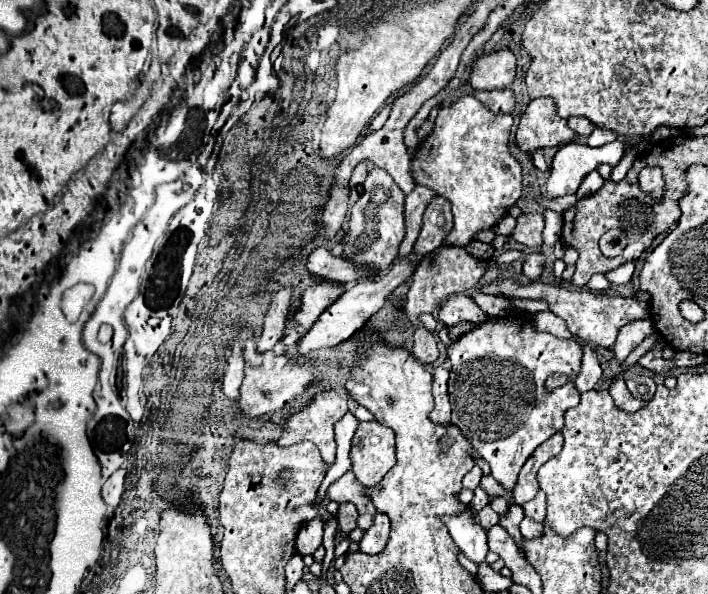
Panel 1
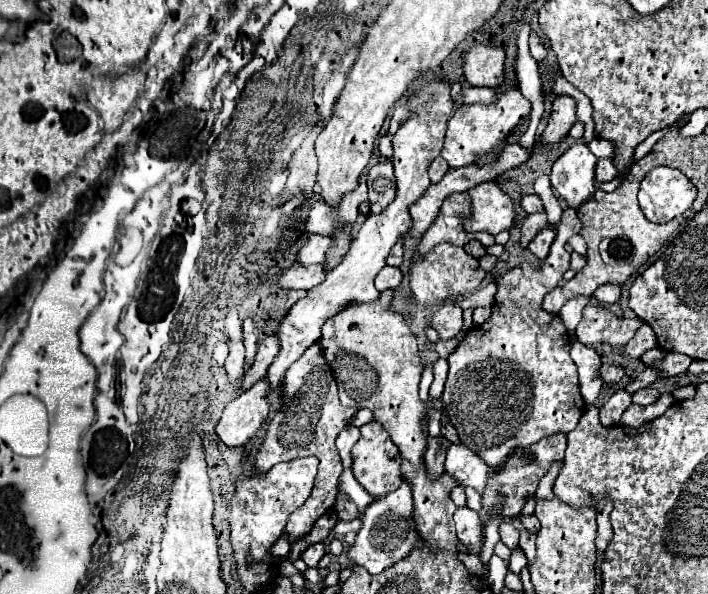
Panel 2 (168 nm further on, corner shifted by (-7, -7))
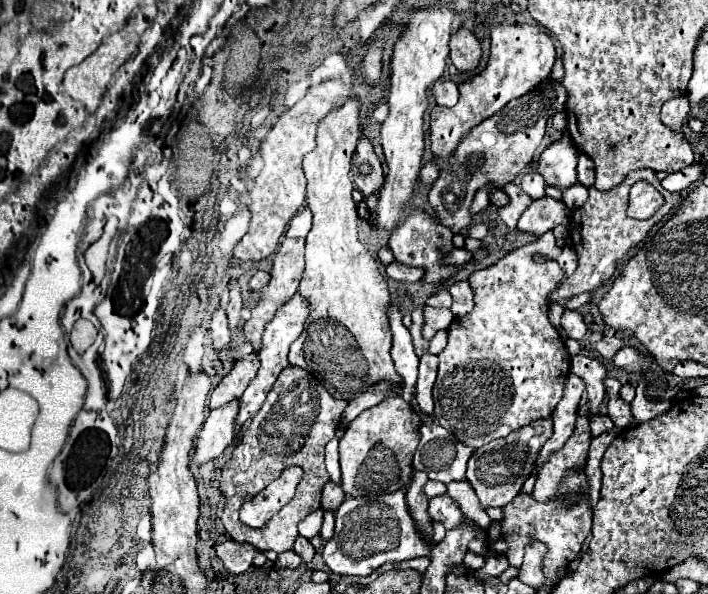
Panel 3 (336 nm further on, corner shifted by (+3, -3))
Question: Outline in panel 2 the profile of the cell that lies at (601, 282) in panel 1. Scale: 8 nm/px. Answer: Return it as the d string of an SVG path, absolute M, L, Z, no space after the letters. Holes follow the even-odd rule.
M577 296L577 298L569 300L569 302L561 308L561 312L559 312L559 316L561 316L561 320L563 320L567 332L571 334L571 338L573 338L573 334L575 334L575 324L579 322L579 314L581 314L581 310L587 306L587 302L589 302L589 298Z

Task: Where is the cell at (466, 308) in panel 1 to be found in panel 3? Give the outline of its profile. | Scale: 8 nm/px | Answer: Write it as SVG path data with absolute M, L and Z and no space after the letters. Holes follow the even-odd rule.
M423 306L423 336L427 340L431 340L435 336L437 330L443 330L443 328L449 328L451 320L453 320L453 314L449 308L433 308L433 306Z

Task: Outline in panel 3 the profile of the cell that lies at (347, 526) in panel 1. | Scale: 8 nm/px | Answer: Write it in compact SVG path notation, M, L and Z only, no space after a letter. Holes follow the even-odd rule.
M327 482L325 488L323 488L323 500L321 500L321 506L323 506L325 510L335 512L335 510L341 506L343 500L345 500L345 492L343 492L337 484Z

